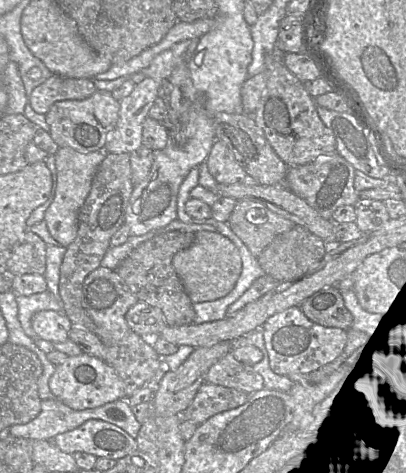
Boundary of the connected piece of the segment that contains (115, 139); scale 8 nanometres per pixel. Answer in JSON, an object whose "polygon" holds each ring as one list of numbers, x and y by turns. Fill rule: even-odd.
{"polygon":[[146,77,135,85,130,95,120,100,119,117,115,127,106,134,104,153,131,153,142,146,143,122,148,117,153,102,159,96,159,89,155,80]]}

